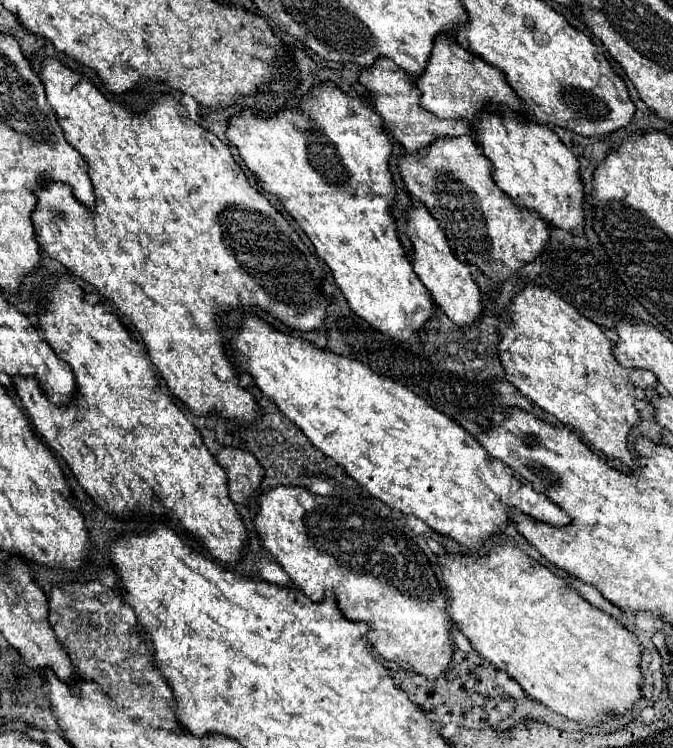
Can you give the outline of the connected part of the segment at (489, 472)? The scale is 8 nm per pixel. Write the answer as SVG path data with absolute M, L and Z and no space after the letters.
M256 313L244 315L240 327L230 339L230 351L236 363L252 375L256 387L284 417L302 429L316 449L344 467L346 473L372 497L404 515L422 519L434 531L450 535L458 543L476 549L484 539L502 531L504 523L510 523L510 507L554 527L570 523L570 517L560 507L556 507L546 495L534 491L534 487L512 467L490 457L488 451L456 421L430 407L402 383L374 373L364 363L318 349L302 337L276 331Z

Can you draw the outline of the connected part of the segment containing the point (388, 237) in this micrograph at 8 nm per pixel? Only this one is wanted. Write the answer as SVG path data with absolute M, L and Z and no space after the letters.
M322 81L306 95L292 97L290 105L274 115L264 115L256 109L244 109L230 117L226 137L238 147L244 165L256 175L260 187L272 193L282 207L296 219L308 239L314 243L320 259L332 269L336 285L344 293L356 315L366 319L374 329L388 333L396 341L416 341L416 333L430 319L432 297L412 271L410 261L396 237L396 225L390 207L396 189L388 169L392 143L382 131L382 119L358 95L346 95L336 83Z

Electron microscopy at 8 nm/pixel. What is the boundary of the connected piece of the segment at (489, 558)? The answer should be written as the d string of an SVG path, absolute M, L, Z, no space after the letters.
M502 543L502 545L496 545L490 553L486 553L484 557L478 557L478 555L438 555L438 567L442 571L442 577L444 577L444 583L446 583L446 589L448 589L448 605L446 605L446 613L448 617L454 621L454 625L468 637L468 641L472 643L472 647L486 659L490 661L496 669L502 669L506 671L512 679L516 679L520 683L520 687L530 695L534 697L536 701L544 703L546 707L550 707L552 711L568 717L568 719L574 719L576 723L580 723L582 727L594 727L594 725L600 725L608 715L612 713L624 713L626 709L630 709L638 699L640 699L640 685L642 685L642 673L638 669L638 663L640 663L640 643L638 639L628 631L624 629L616 619L612 619L610 615L606 615L604 611L596 609L594 605L590 605L584 597L578 595L578 591L574 591L562 577L558 577L556 573L552 573L548 567L540 565L538 561L532 559L530 563L530 557L518 549L514 543Z

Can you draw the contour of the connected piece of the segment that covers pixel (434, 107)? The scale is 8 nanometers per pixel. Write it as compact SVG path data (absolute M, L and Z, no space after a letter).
M440 33L434 41L432 55L426 63L424 73L414 81L420 89L420 107L432 111L440 119L466 119L472 121L480 111L500 111L502 105L512 107L516 111L524 111L526 107L520 103L516 93L504 79L504 73L496 67L488 65L480 57L462 49L454 37Z

